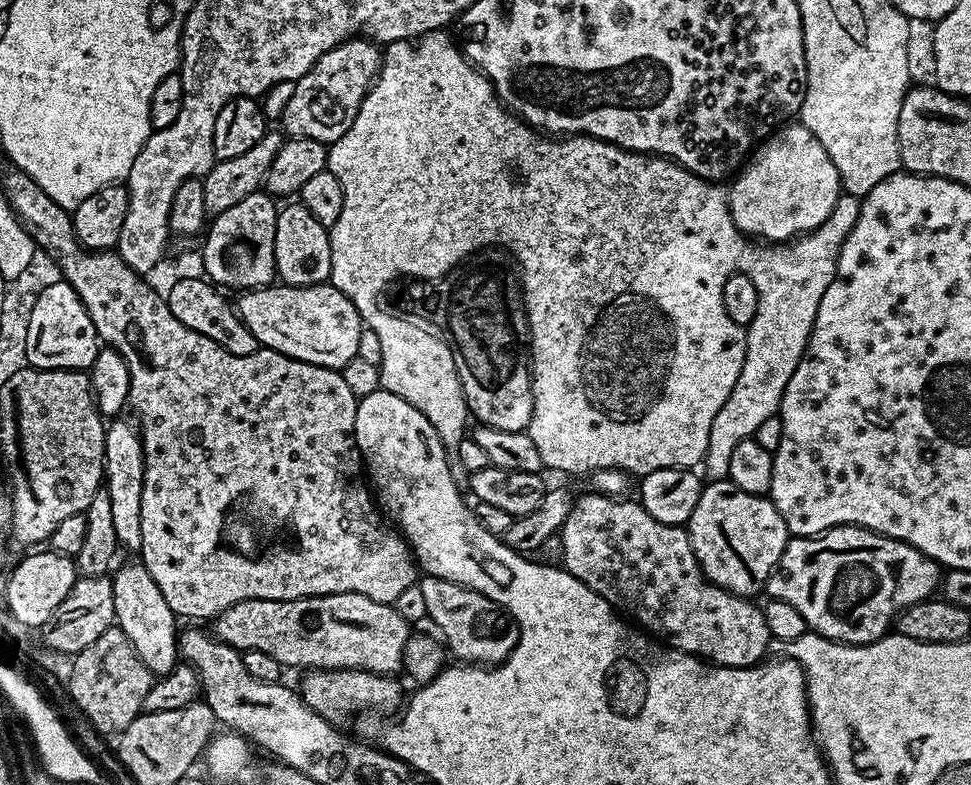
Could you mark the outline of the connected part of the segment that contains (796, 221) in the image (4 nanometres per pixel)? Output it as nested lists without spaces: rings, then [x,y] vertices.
[[[799,122],[785,123],[772,135],[765,136],[751,149],[750,155],[735,173],[731,184],[727,194],[734,226],[739,232],[743,232],[745,237],[755,238],[760,242],[791,242],[813,232],[826,222],[826,218],[830,218],[842,195],[838,170],[834,170],[830,154],[826,154],[822,142],[818,142],[818,138],[814,138],[814,134],[810,134],[810,130],[806,130],[806,126]]]

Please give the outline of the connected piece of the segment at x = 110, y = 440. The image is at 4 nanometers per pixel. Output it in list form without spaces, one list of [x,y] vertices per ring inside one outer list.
[[[116,418],[106,428],[103,487],[110,494],[110,507],[114,517],[114,534],[121,549],[139,553],[142,546],[142,482],[144,481],[144,451],[139,427],[131,419]]]

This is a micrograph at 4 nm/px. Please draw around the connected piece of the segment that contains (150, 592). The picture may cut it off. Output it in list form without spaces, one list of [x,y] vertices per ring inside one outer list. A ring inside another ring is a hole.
[[[143,563],[124,564],[115,569],[112,576],[114,586],[115,623],[130,638],[138,658],[146,662],[153,674],[163,674],[175,668],[178,663],[178,617],[166,606],[162,590],[154,583],[154,578],[144,569]]]

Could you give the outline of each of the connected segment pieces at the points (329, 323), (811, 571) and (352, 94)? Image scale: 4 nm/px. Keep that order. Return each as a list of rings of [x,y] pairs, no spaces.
[[[273,282],[266,288],[241,291],[237,296],[240,297],[234,300],[236,313],[250,334],[254,334],[259,347],[298,358],[298,362],[337,370],[361,355],[360,339],[366,336],[366,325],[354,302],[330,282],[310,286]]]
[[[843,524],[837,528],[826,530],[820,533],[819,536],[797,536],[789,539],[786,550],[782,554],[782,558],[776,564],[775,570],[770,574],[770,578],[766,585],[766,592],[773,600],[790,602],[790,606],[794,606],[794,610],[798,610],[798,614],[802,614],[802,618],[806,618],[809,629],[813,632],[817,632],[820,636],[825,636],[827,640],[834,640],[837,644],[869,644],[870,642],[881,640],[884,636],[889,635],[896,617],[899,616],[905,608],[914,606],[923,600],[933,599],[933,597],[937,595],[941,584],[941,565],[937,564],[935,560],[931,560],[926,554],[914,550],[914,546],[910,546],[901,540],[895,540],[889,536],[883,536],[877,532],[872,532],[868,528],[855,528],[853,524]]]
[[[367,38],[344,40],[334,50],[326,50],[315,66],[291,85],[292,93],[280,112],[279,127],[289,137],[314,138],[314,142],[329,146],[338,142],[350,130],[354,118],[358,118],[362,98],[380,71],[381,59],[381,49]]]

